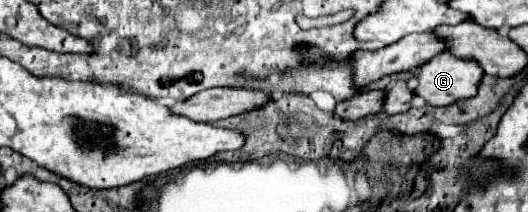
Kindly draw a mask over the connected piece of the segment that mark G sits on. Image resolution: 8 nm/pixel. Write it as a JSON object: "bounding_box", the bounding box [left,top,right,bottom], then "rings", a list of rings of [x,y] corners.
{"bounding_box":[414,53,484,105],"rings":[[[444,53],[432,59],[432,63],[428,63],[426,67],[418,69],[416,73],[418,87],[414,89],[414,93],[424,97],[430,105],[452,105],[460,99],[474,97],[478,93],[482,77],[484,77],[484,69],[474,59],[462,59],[452,53]]]}

